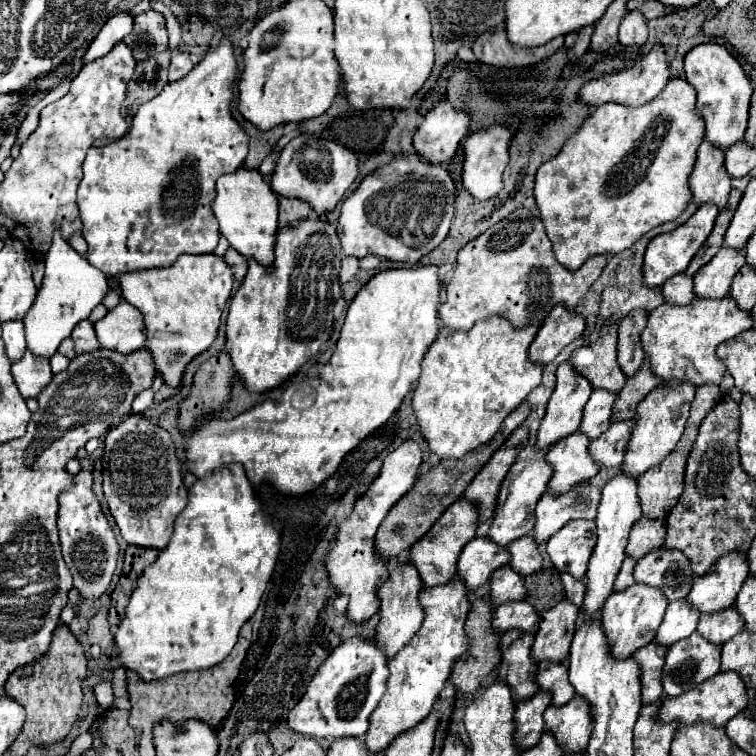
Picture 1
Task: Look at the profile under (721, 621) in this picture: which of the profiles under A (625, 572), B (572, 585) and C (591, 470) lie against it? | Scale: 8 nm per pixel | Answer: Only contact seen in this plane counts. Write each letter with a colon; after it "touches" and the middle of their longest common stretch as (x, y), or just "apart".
A: apart
B: apart
C: apart

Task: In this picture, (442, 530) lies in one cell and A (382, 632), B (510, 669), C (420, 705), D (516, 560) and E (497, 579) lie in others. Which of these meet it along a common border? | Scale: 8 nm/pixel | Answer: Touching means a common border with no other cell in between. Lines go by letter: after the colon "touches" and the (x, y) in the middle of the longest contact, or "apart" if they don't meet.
A: touches (416, 570)
B: apart
C: touches (439, 585)
D: apart
E: apart

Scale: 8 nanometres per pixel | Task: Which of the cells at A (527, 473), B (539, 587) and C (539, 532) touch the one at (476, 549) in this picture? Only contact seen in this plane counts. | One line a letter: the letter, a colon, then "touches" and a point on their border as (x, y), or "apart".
A: touches (495, 542)
B: apart
C: apart

